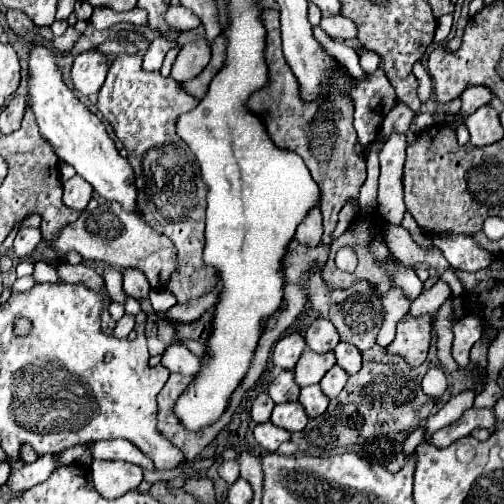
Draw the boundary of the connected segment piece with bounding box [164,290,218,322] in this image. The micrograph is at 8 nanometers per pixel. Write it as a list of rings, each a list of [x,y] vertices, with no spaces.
[[[210,292],[198,300],[190,300],[186,304],[176,304],[172,306],[168,312],[164,312],[164,318],[168,320],[178,320],[178,322],[192,322],[192,320],[198,320],[208,308],[212,308],[218,300],[218,292]]]

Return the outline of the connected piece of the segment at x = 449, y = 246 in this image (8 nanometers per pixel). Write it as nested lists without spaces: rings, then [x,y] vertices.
[[[436,234],[434,246],[442,250],[444,258],[456,268],[456,270],[468,270],[476,272],[478,268],[484,268],[490,260],[496,260],[498,254],[487,250],[480,250],[472,238],[464,234]]]

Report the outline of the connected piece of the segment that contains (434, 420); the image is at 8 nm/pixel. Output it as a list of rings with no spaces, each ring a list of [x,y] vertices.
[[[464,390],[464,392],[460,392],[458,396],[454,396],[438,414],[432,414],[432,416],[426,420],[424,440],[428,440],[428,436],[434,434],[434,430],[442,430],[444,426],[456,422],[466,410],[472,408],[472,402],[474,402],[474,392],[470,392],[470,390]]]

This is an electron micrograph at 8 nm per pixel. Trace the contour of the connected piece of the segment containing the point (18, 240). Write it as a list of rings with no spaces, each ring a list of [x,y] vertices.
[[[24,228],[16,234],[14,238],[14,256],[18,258],[26,258],[34,252],[34,248],[40,244],[42,240],[42,232],[40,228]]]

